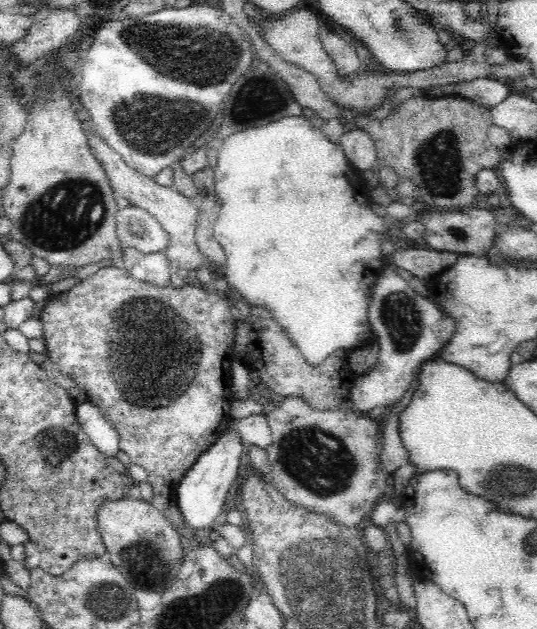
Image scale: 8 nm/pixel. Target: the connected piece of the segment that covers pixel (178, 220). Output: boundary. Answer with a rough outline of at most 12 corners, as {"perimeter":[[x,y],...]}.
{"perimeter":[[94,132],[90,150],[113,193],[168,234],[182,273],[210,262],[195,239],[198,209],[174,186],[129,168]]}

